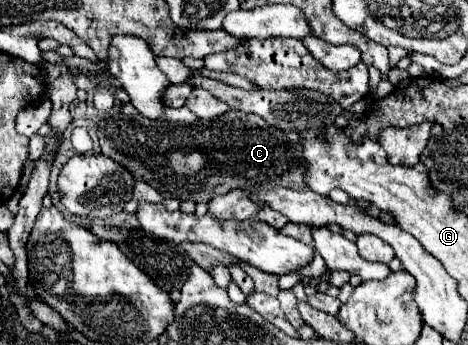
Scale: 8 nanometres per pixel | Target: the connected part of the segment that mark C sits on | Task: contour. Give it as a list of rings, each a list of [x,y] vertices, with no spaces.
[[[228,110],[224,116],[214,120],[188,122],[166,122],[166,120],[146,120],[144,116],[126,116],[122,112],[104,118],[98,124],[98,138],[102,154],[122,164],[138,182],[146,182],[156,188],[164,198],[208,202],[218,194],[226,194],[234,188],[248,192],[266,192],[272,188],[292,188],[308,190],[306,184],[306,160],[304,146],[292,132],[286,134],[270,124],[266,124],[256,114],[246,114],[240,110]]]

